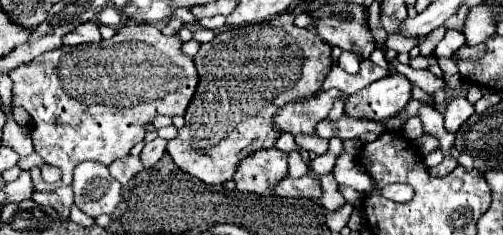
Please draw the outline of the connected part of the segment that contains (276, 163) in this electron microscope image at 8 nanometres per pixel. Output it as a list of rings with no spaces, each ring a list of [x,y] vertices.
[[[263,149],[239,165],[233,181],[241,193],[273,197],[273,187],[287,175],[287,153],[279,149]]]

